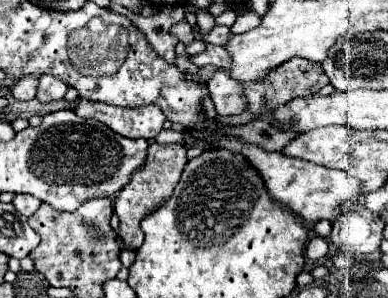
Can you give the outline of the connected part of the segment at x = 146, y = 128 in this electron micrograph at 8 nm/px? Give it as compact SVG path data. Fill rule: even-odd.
M77 99L75 113L79 117L93 117L105 123L115 133L129 139L155 139L163 129L165 115L157 105L143 107L113 107L107 103L95 103L87 99Z

